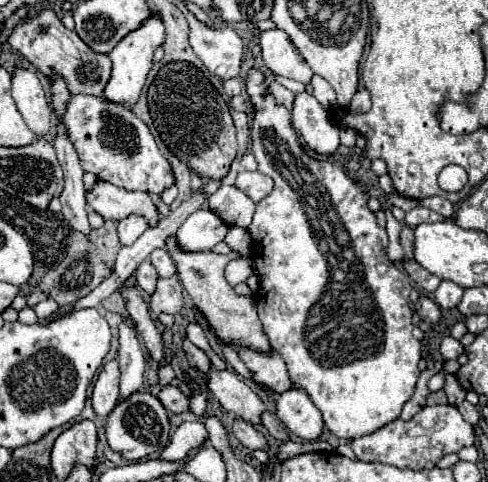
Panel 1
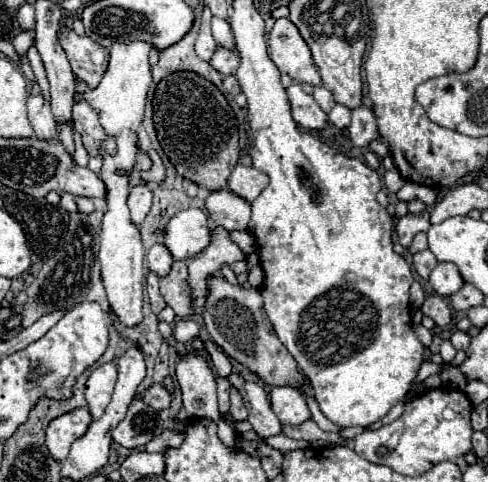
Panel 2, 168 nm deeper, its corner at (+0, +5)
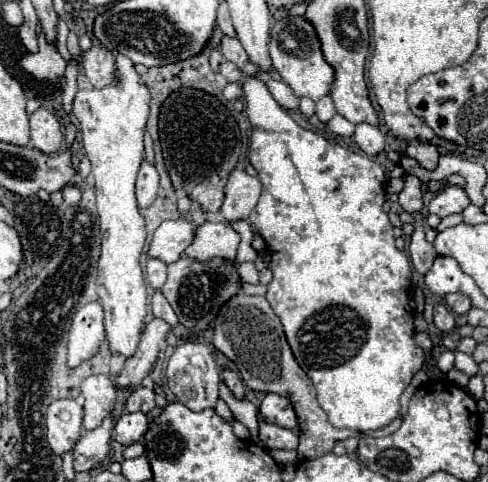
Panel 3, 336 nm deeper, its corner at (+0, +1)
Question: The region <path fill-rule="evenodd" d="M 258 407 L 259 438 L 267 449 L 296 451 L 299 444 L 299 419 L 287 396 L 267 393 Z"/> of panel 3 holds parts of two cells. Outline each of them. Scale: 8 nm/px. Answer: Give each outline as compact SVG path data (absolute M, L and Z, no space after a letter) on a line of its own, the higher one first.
M267 393L264 398L258 407L258 413L261 413L267 422L288 430L298 430L299 419L287 396Z
M256 413L258 421L259 438L267 449L287 449L296 451L299 444L299 433L297 430L288 430L277 424L267 422L261 413Z

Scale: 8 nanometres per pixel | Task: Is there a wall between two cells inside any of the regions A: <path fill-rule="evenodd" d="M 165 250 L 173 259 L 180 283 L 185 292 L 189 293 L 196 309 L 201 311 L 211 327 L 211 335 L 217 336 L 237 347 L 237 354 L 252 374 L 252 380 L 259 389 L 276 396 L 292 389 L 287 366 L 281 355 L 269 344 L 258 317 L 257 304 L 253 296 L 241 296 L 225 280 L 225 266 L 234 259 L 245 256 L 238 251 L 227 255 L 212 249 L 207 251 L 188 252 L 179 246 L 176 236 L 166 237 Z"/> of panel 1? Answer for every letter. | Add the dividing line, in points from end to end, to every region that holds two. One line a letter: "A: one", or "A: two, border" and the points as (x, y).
A: two, border (237, 347), (239, 345), (247, 345), (262, 351), (272, 348)

